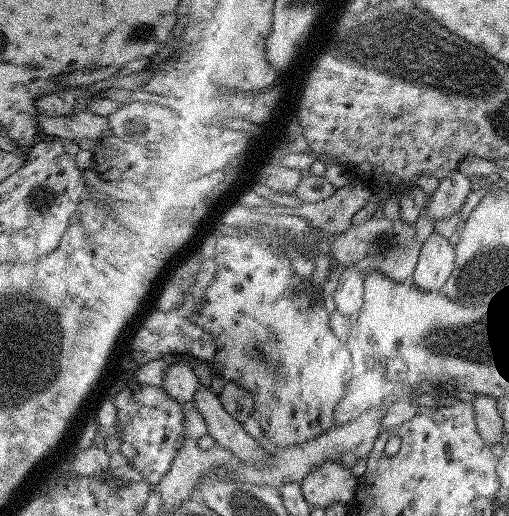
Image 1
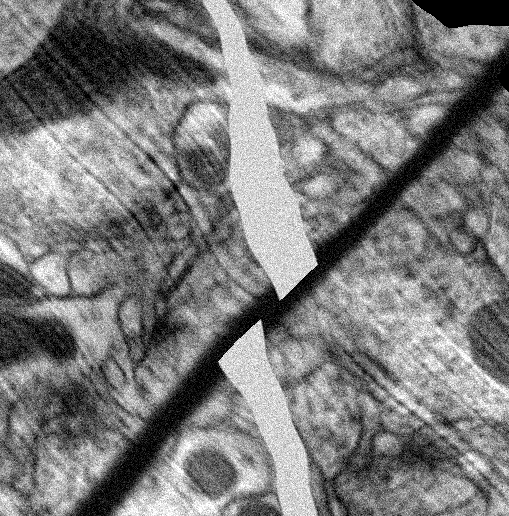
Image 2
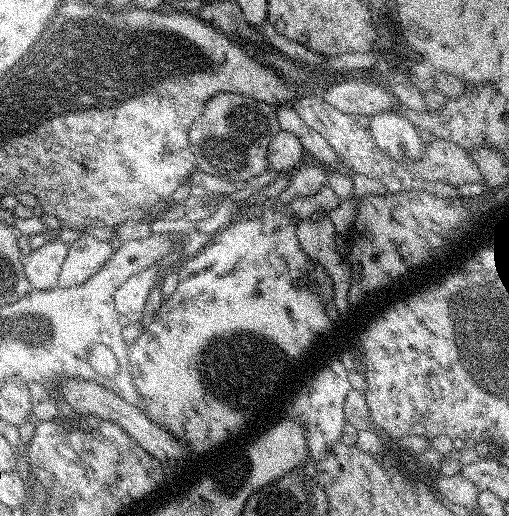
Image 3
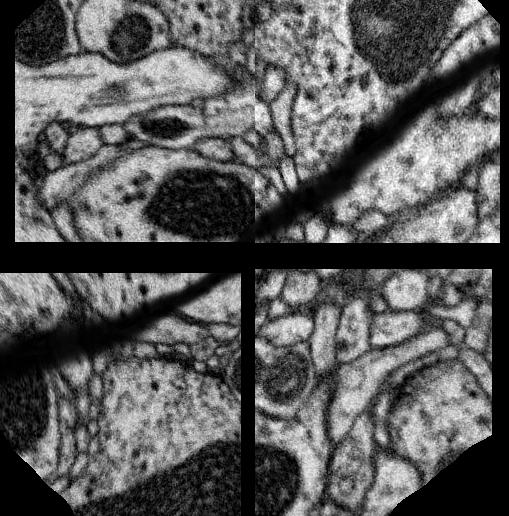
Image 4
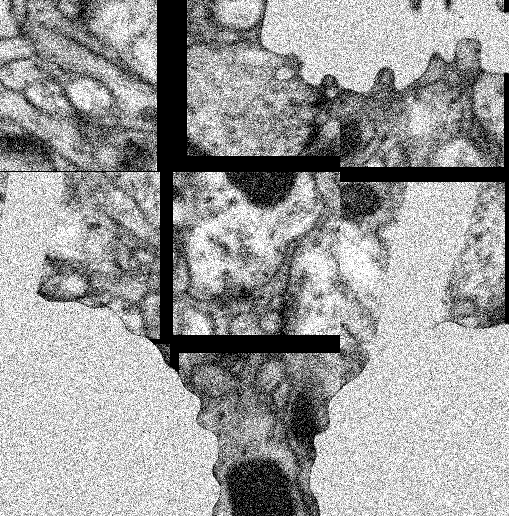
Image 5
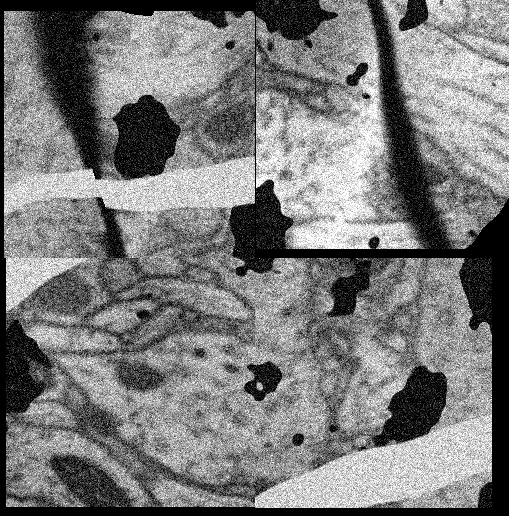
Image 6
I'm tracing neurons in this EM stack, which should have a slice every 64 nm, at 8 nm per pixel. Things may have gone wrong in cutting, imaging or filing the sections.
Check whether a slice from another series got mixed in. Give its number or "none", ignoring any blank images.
6

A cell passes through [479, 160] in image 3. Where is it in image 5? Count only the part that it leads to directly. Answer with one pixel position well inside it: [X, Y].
[70, 285]

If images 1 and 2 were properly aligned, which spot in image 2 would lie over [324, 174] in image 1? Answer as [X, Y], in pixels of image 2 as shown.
[167, 210]

